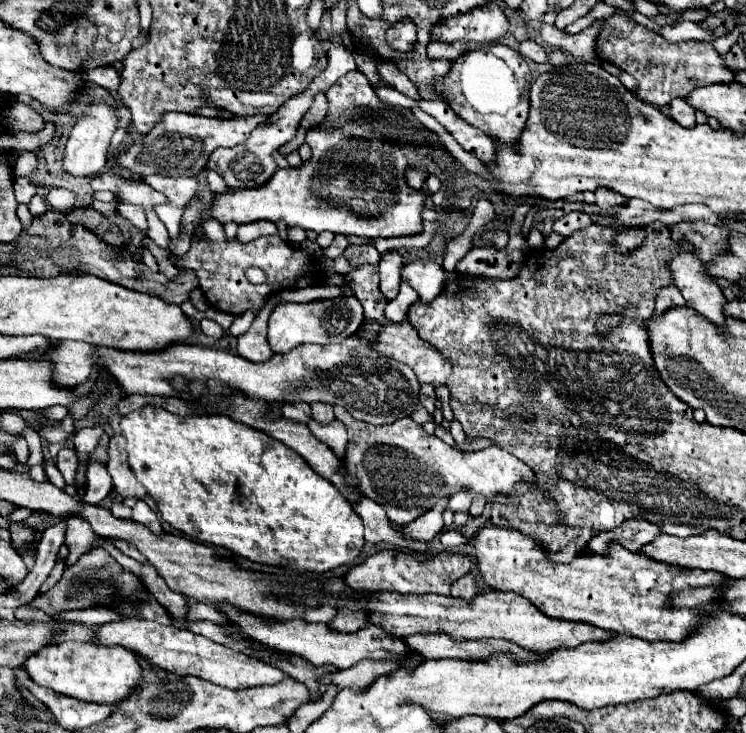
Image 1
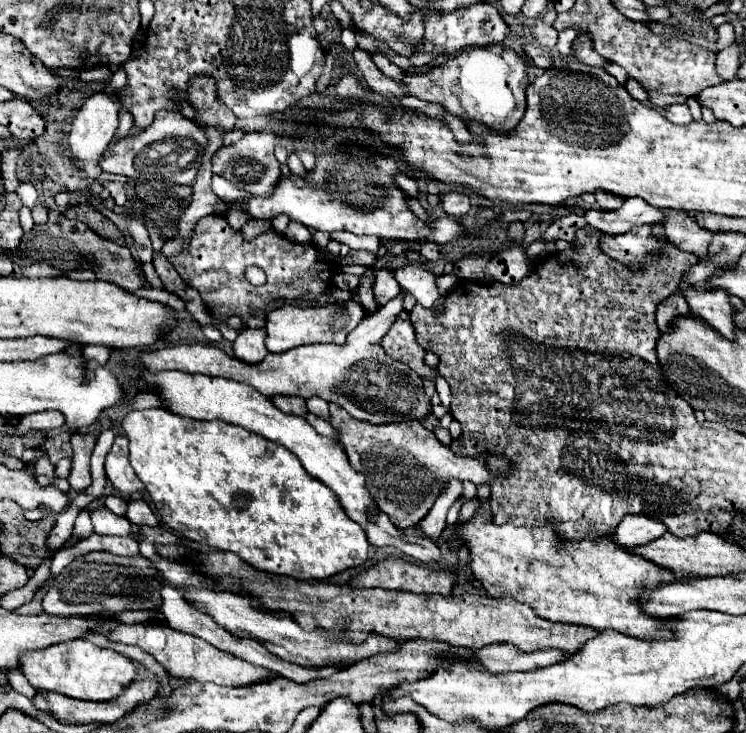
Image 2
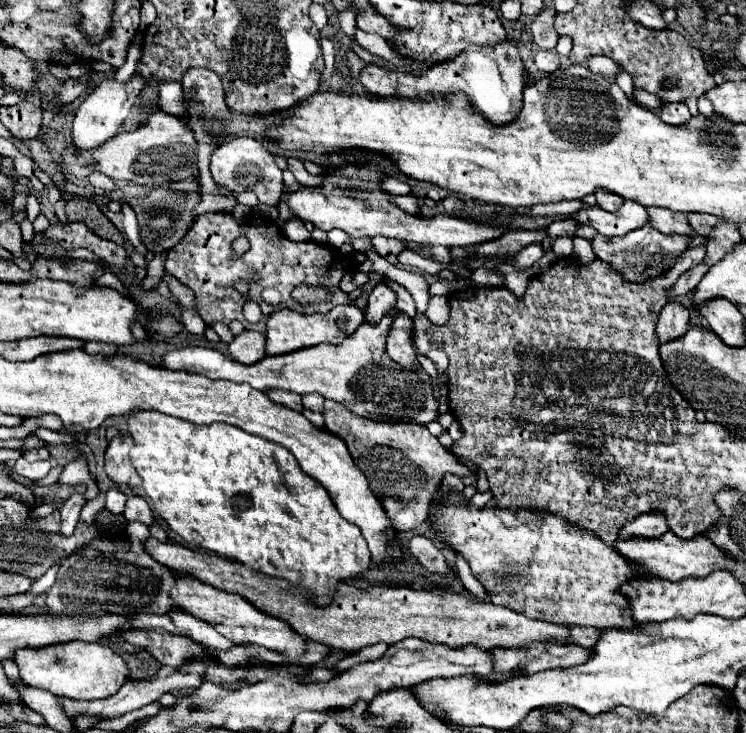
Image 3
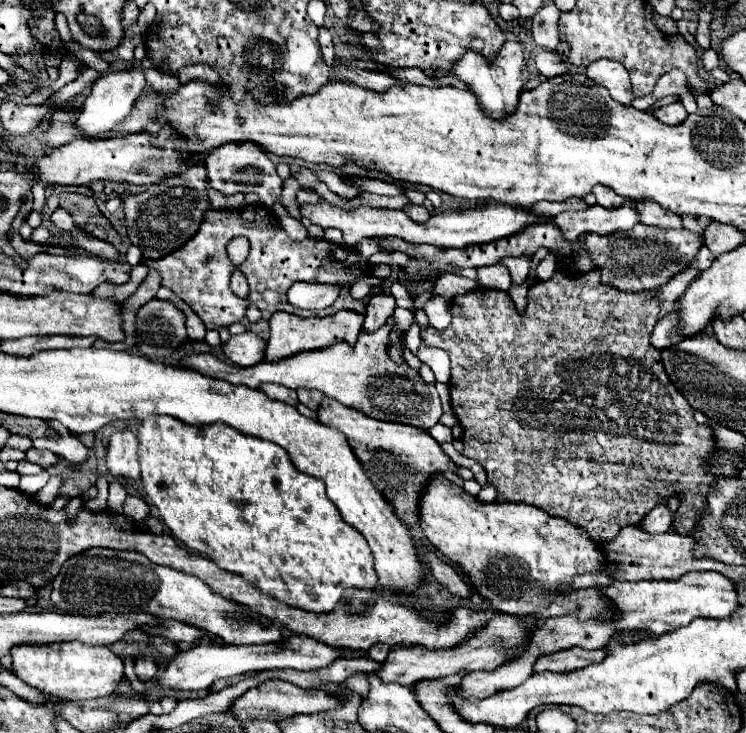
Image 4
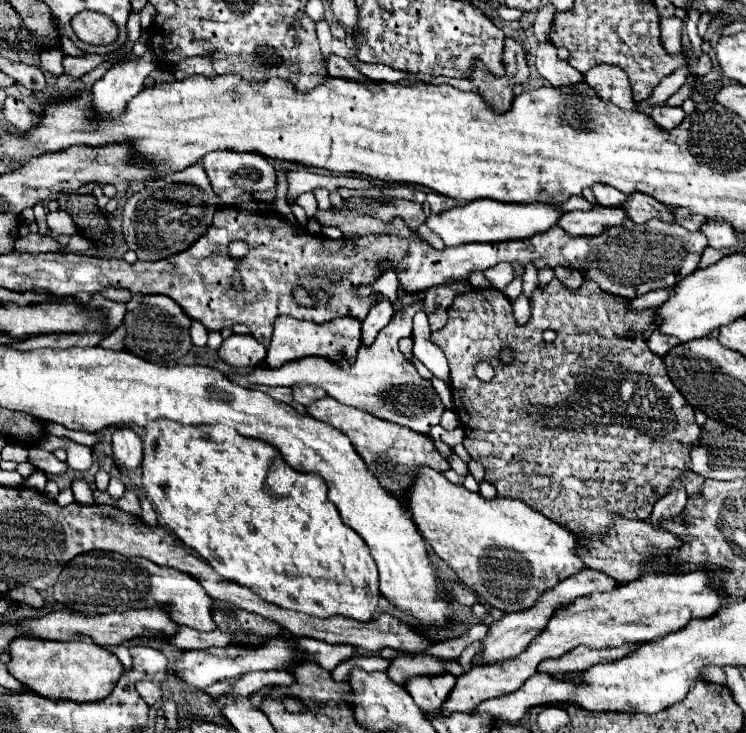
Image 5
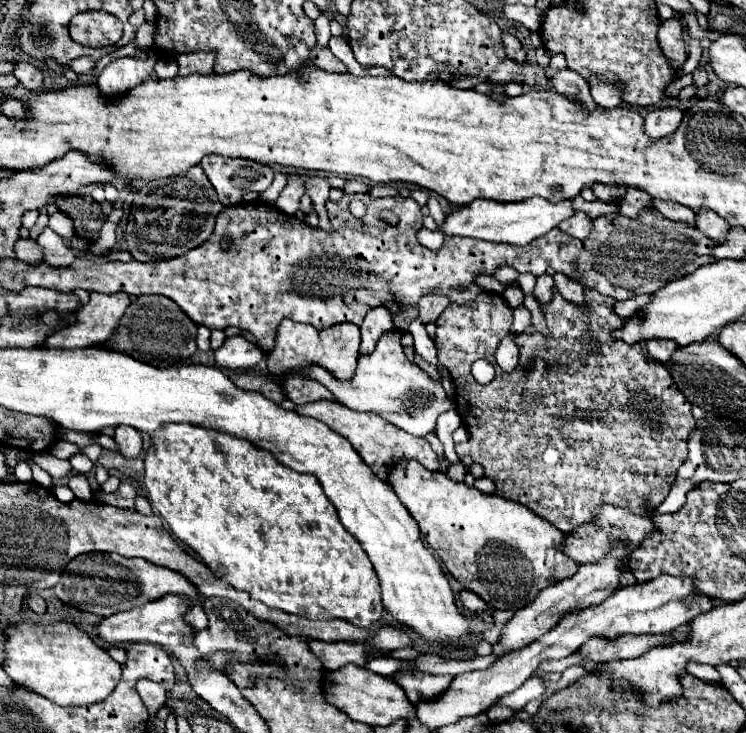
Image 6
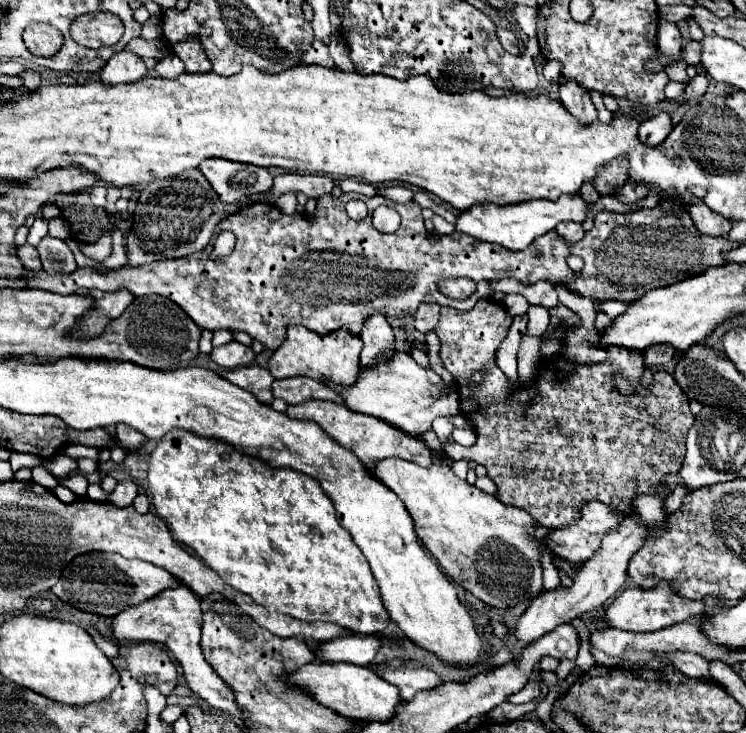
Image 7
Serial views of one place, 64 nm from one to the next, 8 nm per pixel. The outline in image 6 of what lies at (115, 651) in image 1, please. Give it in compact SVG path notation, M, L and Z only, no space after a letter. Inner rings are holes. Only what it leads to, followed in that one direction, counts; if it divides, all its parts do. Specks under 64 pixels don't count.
M20 620L6 630L6 674L54 704L60 706L88 706L102 702L118 684L122 666L110 658L110 654L94 644L88 632L64 622L34 624Z

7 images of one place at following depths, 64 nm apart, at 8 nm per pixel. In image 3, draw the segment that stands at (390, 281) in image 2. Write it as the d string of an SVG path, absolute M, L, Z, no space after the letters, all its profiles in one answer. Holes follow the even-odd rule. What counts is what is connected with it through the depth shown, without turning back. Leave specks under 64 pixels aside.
M380 282L374 286L374 290L368 294L368 304L366 304L366 320L368 322L378 322L388 308L396 306L396 292L386 284Z

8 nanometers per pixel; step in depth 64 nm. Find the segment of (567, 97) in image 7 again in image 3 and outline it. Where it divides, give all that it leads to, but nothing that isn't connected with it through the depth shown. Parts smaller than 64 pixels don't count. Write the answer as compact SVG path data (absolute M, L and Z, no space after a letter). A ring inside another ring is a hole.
M538 50L534 56L534 64L540 72L554 72L556 68L560 68L560 56L554 50Z

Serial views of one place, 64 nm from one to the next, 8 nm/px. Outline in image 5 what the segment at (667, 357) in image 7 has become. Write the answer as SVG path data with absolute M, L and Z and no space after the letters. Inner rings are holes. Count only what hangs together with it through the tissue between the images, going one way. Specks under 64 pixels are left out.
M656 328L652 334L650 334L650 338L648 338L648 348L652 350L652 352L656 352L658 356L664 356L670 348L674 348L676 344L680 344L680 340L678 338L664 338L664 334Z

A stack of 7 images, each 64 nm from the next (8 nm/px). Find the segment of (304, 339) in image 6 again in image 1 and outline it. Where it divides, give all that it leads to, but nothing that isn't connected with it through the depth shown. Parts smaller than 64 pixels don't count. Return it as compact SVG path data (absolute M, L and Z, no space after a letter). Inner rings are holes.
M342 294L332 300L312 300L306 304L298 302L280 302L274 306L268 320L268 342L270 348L278 354L286 354L300 344L332 344L346 340L356 332L364 322L362 304L356 296Z

